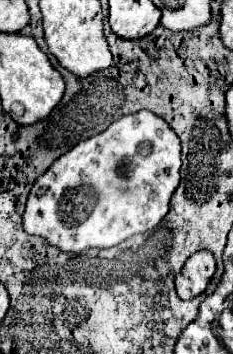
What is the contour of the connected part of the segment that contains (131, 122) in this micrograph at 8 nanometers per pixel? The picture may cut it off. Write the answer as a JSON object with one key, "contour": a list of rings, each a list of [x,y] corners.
{"contour":[[[139,111],[139,113],[131,113],[131,115],[125,115],[121,117],[119,121],[111,123],[103,133],[97,133],[93,137],[89,137],[87,141],[79,141],[71,151],[67,151],[65,155],[61,155],[33,185],[31,193],[29,193],[29,199],[27,199],[27,207],[25,207],[25,213],[23,213],[23,225],[25,225],[25,231],[31,233],[31,235],[39,235],[43,237],[47,243],[51,243],[53,247],[61,249],[61,251],[71,251],[71,253],[81,253],[85,249],[91,249],[91,247],[113,247],[125,239],[129,239],[131,235],[137,235],[137,233],[145,233],[145,231],[151,231],[153,227],[159,225],[159,221],[169,213],[169,199],[173,195],[173,191],[177,189],[179,185],[179,169],[181,169],[181,143],[179,143],[179,137],[171,131],[171,127],[161,119],[157,117],[155,113],[151,111]]]}

